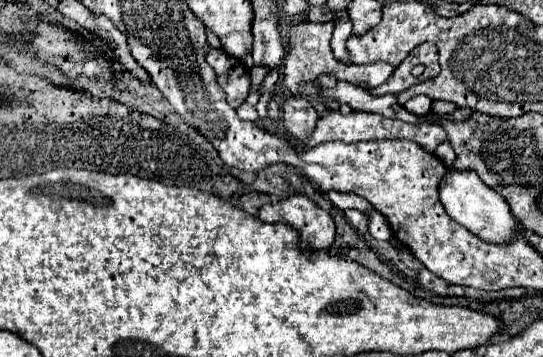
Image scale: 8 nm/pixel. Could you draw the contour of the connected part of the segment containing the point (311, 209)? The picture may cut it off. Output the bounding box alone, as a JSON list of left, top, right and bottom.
[259,194,335,248]

